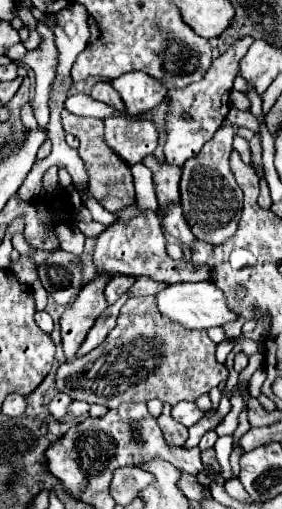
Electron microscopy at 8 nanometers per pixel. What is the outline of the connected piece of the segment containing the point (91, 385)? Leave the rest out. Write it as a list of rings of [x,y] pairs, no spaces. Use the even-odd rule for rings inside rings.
[[[131,297],[117,317],[115,329],[107,335],[101,347],[93,349],[85,357],[77,357],[67,361],[57,371],[57,389],[67,393],[71,399],[99,403],[107,409],[115,409],[121,403],[129,401],[151,401],[161,399],[167,405],[175,405],[179,401],[195,401],[203,393],[209,393],[211,387],[217,387],[227,379],[227,367],[215,361],[215,343],[207,337],[207,331],[191,331],[181,327],[181,323],[173,323],[173,319],[165,319],[159,313],[155,297]]]

